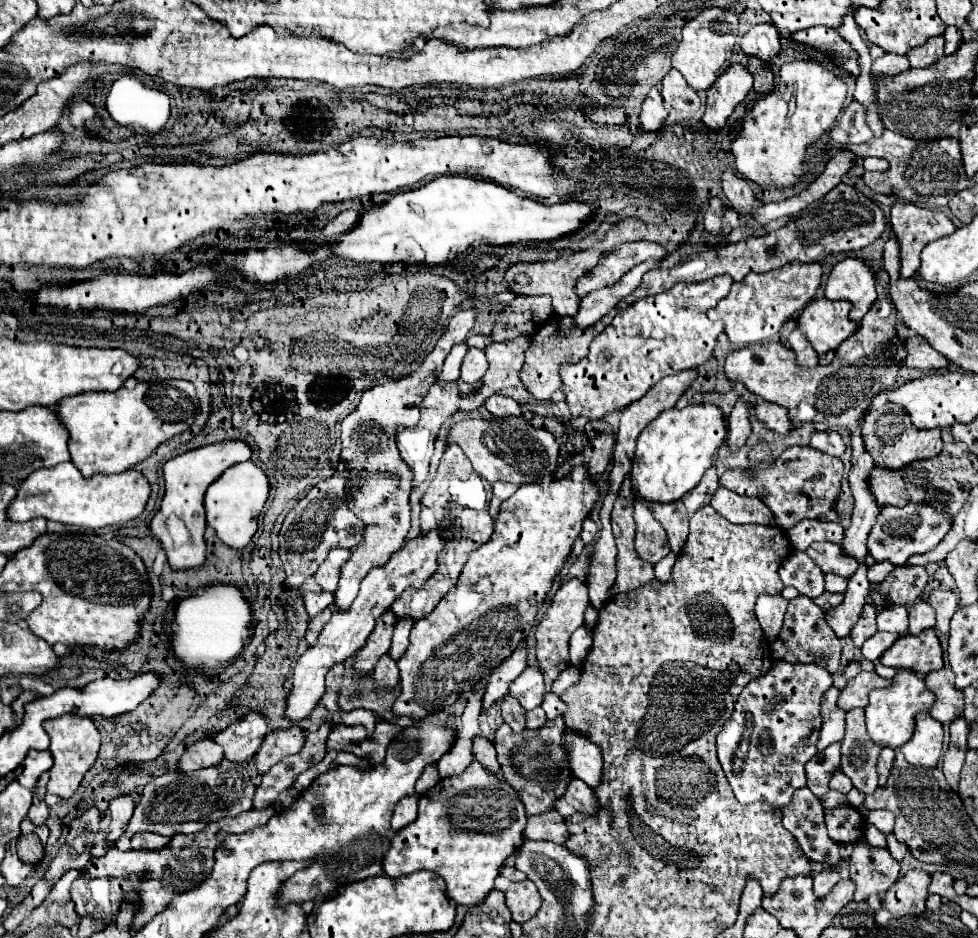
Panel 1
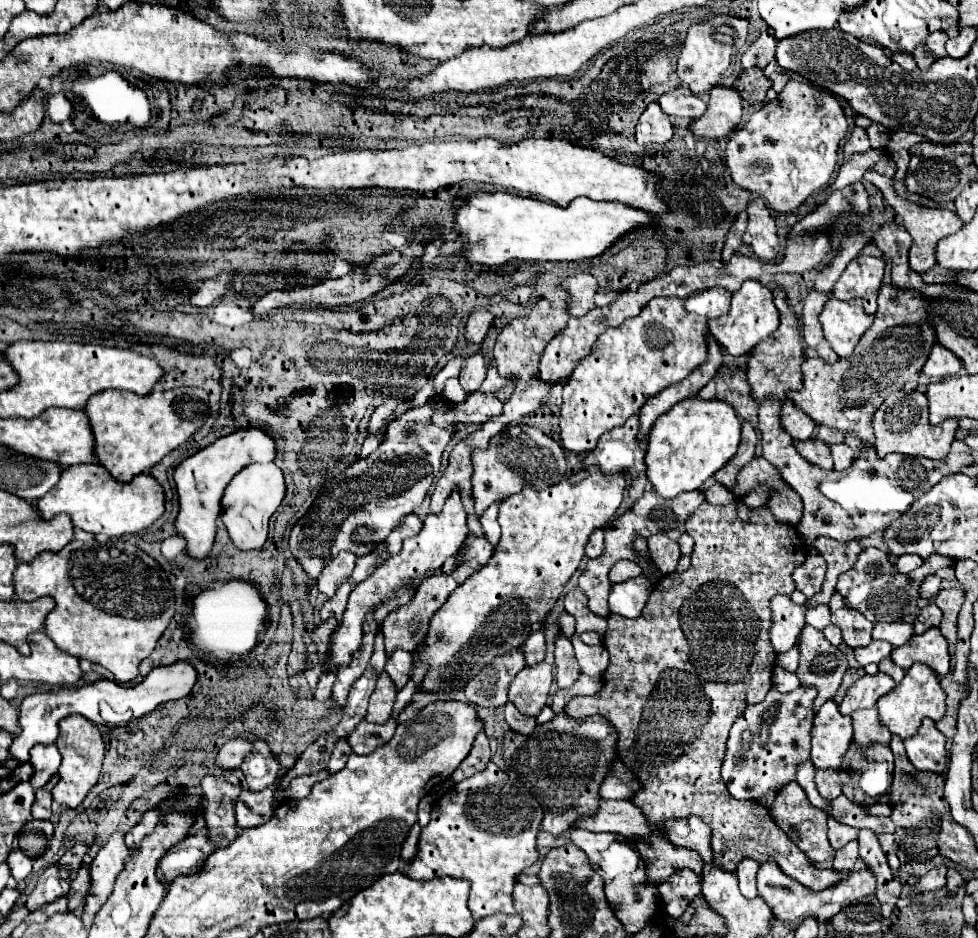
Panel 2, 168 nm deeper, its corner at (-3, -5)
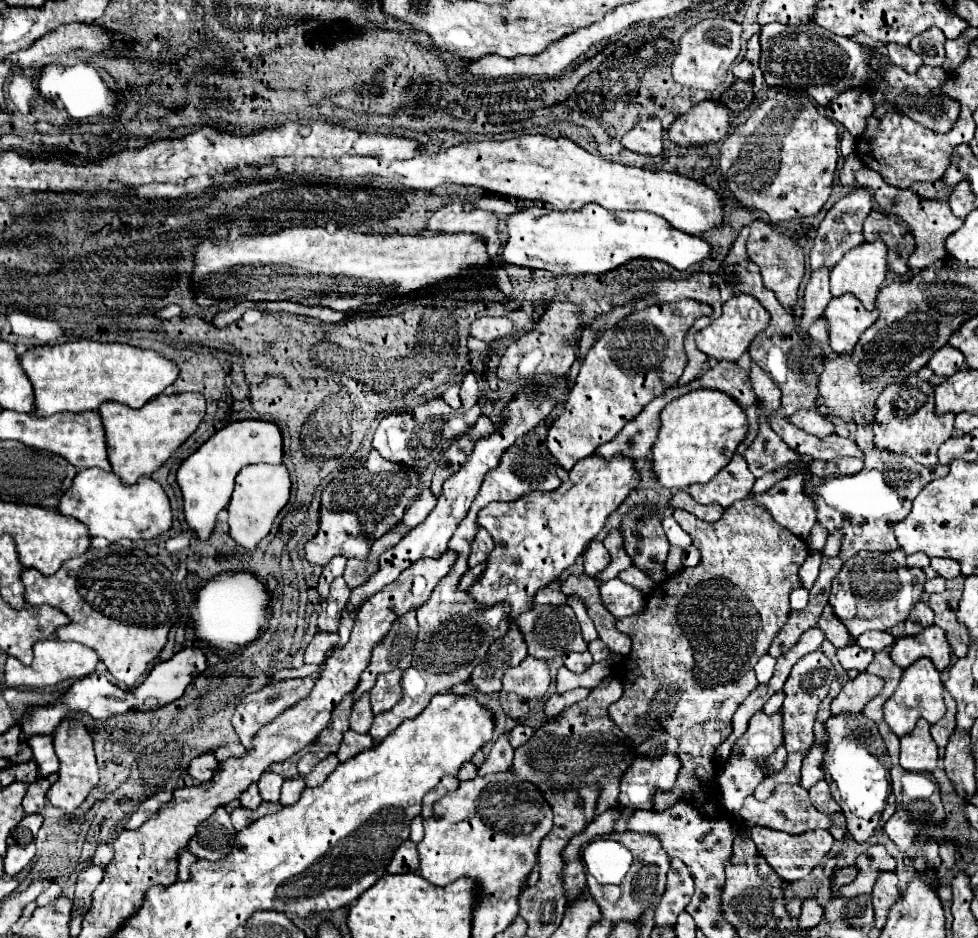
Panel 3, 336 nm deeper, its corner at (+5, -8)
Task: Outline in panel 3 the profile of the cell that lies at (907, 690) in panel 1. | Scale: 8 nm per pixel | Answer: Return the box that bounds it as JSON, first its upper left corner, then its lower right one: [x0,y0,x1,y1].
[882,658,946,736]

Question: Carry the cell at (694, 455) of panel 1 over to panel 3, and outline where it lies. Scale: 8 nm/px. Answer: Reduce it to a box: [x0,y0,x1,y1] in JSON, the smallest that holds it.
[652,390,748,490]

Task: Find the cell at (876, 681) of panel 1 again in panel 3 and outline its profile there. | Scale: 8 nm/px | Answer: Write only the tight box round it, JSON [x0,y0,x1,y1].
[832,672,884,716]

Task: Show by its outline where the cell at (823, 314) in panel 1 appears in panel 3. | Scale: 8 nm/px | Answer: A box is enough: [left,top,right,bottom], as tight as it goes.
[824,294,878,354]

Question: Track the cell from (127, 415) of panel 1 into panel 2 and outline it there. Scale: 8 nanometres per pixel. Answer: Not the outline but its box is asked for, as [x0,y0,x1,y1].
[84,387,208,483]

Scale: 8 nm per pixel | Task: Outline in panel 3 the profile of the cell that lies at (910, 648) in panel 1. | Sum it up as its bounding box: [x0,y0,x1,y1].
[890,626,952,672]

